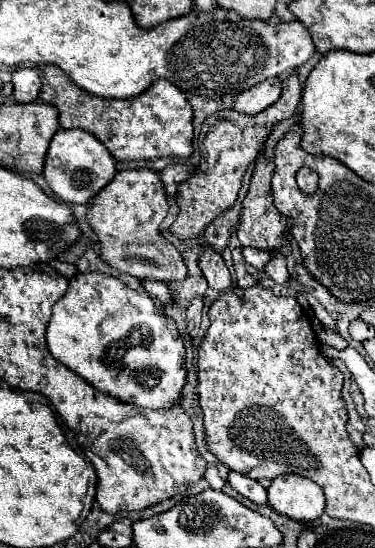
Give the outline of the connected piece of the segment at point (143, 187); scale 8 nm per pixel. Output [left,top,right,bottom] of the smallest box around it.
[87,167,187,279]

